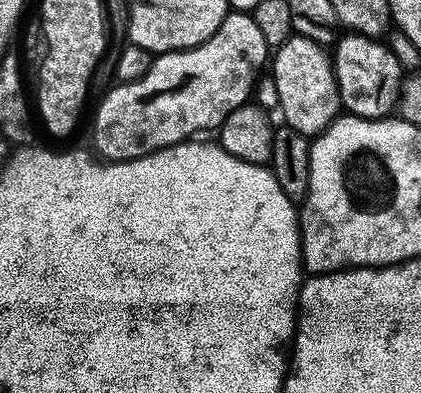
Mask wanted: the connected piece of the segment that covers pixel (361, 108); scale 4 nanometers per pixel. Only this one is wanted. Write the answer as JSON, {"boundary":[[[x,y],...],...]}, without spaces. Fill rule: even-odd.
{"boundary":[[[345,34],[338,39],[331,52],[333,73],[341,94],[341,107],[350,116],[368,120],[384,120],[392,117],[401,99],[402,83],[397,79],[397,69],[401,67],[399,58],[389,49],[388,43],[380,39],[356,34]]]}

